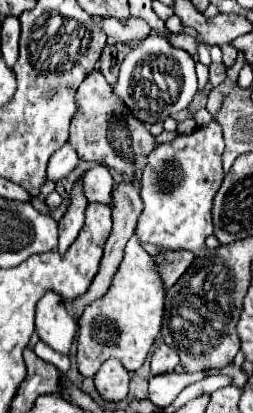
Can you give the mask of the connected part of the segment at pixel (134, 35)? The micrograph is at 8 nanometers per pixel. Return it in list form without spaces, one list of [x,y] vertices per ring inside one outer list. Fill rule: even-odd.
[[[103,18],[101,28],[107,34],[107,44],[119,44],[119,42],[141,42],[151,34],[151,28],[145,20],[129,18],[127,22],[117,18]]]

